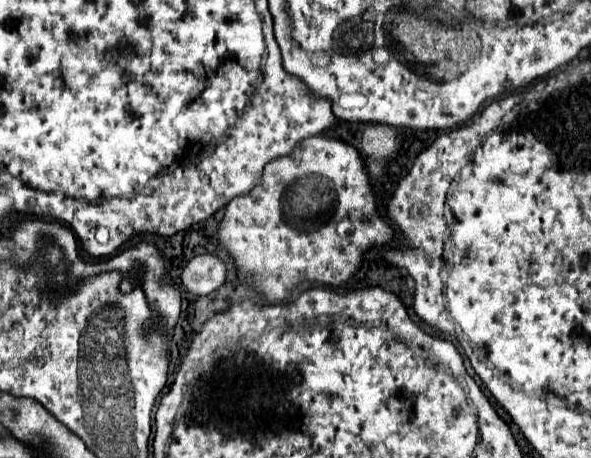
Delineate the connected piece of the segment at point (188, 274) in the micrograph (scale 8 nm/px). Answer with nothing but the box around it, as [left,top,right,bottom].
[180,255,226,295]

